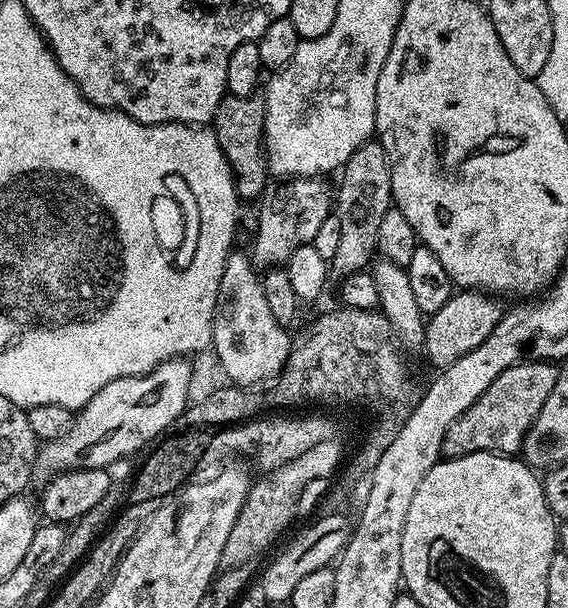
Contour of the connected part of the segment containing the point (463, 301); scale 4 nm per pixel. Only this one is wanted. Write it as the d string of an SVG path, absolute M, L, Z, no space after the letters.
M463 289L452 294L451 299L426 320L423 341L435 369L453 365L453 361L465 357L465 353L473 353L473 349L477 349L477 345L481 345L481 341L485 341L493 329L497 329L505 314L505 307L499 303L502 302L488 292Z

